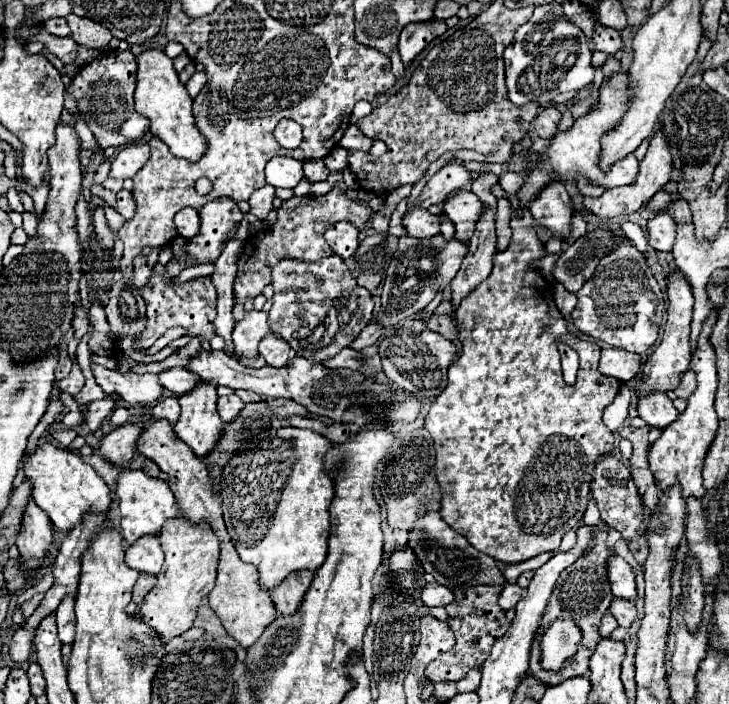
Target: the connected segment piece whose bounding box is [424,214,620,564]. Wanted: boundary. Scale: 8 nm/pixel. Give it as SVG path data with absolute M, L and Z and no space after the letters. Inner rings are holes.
M514 214L510 220L510 228L512 228L512 240L510 246L504 252L498 252L494 256L494 268L492 274L478 284L478 288L462 300L460 308L456 310L456 324L458 324L458 338L462 342L462 354L452 362L450 370L448 370L448 386L442 390L442 394L434 400L434 404L430 406L430 412L426 416L424 428L430 432L432 440L434 440L434 448L436 448L436 480L442 488L442 520L454 528L458 534L462 534L476 550L488 554L494 560L500 560L504 564L518 564L524 562L528 558L534 558L542 552L552 552L558 550L562 536L576 528L582 520L582 514L586 510L586 504L590 500L590 472L596 464L596 460L604 454L608 454L614 446L614 434L604 426L602 422L602 412L604 408L616 398L618 390L620 390L620 382L614 378L608 378L604 374L600 374L598 370L598 360L600 360L600 346L590 344L586 340L578 340L576 336L572 336L568 332L566 320L562 318L562 314L558 312L556 304L554 304L554 292L552 286L536 272L536 268L532 268L532 260L538 260L544 256L544 246L540 244L536 232L532 226L528 226L532 222L528 222L524 218L524 214ZM558 342L564 342L566 346L572 346L578 356L580 356L580 370L578 370L578 380L574 386L566 386L562 380L562 368L560 368L560 352L558 352Z

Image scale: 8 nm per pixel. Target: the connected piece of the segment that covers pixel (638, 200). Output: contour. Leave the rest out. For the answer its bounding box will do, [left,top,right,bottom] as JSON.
[584,130,672,220]

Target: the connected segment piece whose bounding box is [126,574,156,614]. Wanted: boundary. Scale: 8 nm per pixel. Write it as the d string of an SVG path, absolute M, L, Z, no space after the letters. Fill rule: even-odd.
M140 574L138 576L138 582L134 586L134 592L132 592L132 602L126 606L126 612L128 614L134 614L138 604L144 600L144 596L150 592L150 588L156 584L156 576L148 576L148 574Z

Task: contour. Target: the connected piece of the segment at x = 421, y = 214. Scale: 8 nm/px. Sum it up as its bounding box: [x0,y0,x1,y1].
[404,208,440,238]

